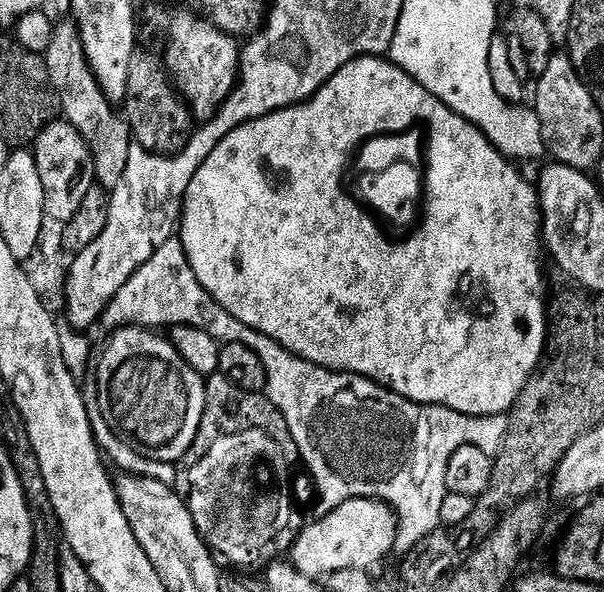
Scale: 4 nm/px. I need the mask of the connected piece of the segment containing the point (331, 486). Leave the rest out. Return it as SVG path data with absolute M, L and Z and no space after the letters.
M172 237L165 242L163 247L158 248L156 253L146 264L142 265L132 276L124 287L120 288L120 292L109 302L108 308L102 314L100 319L102 328L106 328L108 332L113 332L124 326L141 326L142 329L162 330L165 328L173 328L175 326L199 326L202 329L207 329L219 343L225 344L228 342L242 343L248 348L252 348L252 352L256 352L256 356L260 356L260 360L266 369L266 388L265 395L269 398L270 403L273 404L280 413L283 414L284 419L288 422L288 429L296 440L296 447L299 449L299 456L301 463L306 464L311 476L314 478L314 484L319 492L320 500L317 502L314 512L312 512L313 519L323 519L328 516L328 513L334 511L340 505L348 501L349 498L372 498L379 502L385 502L391 510L396 512L398 520L398 532L394 535L394 550L399 555L404 555L412 548L416 548L416 544L420 544L420 540L424 540L424 536L428 536L433 530L439 529L443 525L441 520L441 508L447 496L446 488L446 473L448 472L448 460L452 460L452 456L460 448L465 446L475 446L480 448L485 454L493 455L502 447L502 442L506 438L506 429L510 426L509 417L506 414L489 414L487 418L476 418L473 414L461 414L455 410L450 410L446 406L421 406L418 402L409 402L406 398L401 398L399 394L393 394L390 390L385 390L378 383L373 382L371 378L361 378L358 374L343 374L336 370L326 370L323 366L317 366L311 362L305 362L303 358L298 358L296 355L286 350L276 340L272 340L268 336L259 334L258 331L248 328L242 321L236 320L223 306L219 305L214 297L203 288L199 280L196 279L196 274L192 272L190 261L187 254L184 252L181 239Z

